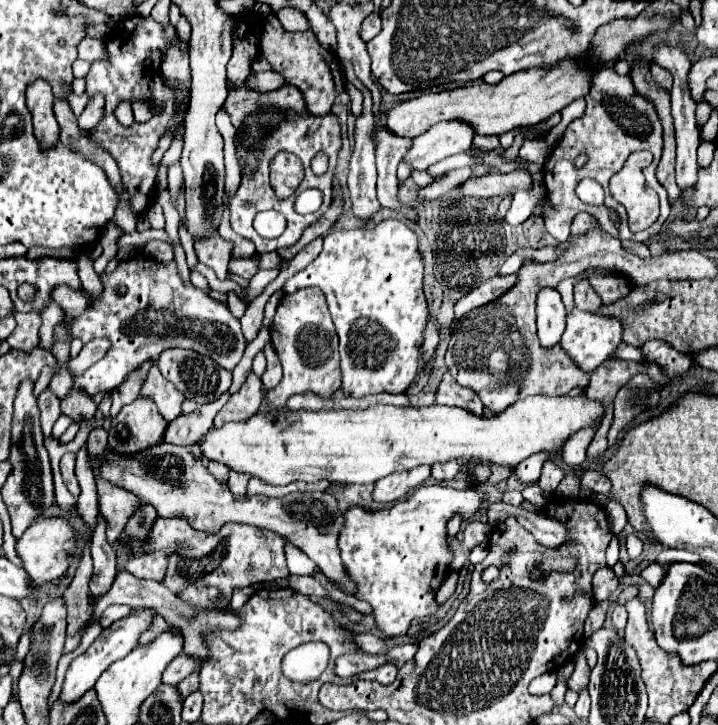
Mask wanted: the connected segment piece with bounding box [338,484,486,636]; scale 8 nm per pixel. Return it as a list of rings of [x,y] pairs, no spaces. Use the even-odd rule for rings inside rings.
[[[420,486],[406,502],[396,502],[392,508],[370,510],[364,506],[350,506],[344,512],[344,524],[338,536],[338,546],[342,552],[342,564],[346,574],[356,584],[356,598],[364,600],[372,606],[372,616],[376,626],[386,636],[406,636],[414,618],[424,618],[436,612],[438,604],[434,596],[446,578],[448,564],[452,560],[448,544],[446,544],[446,522],[452,514],[460,512],[464,518],[474,514],[486,502],[484,494],[476,490],[456,490],[450,486]]]

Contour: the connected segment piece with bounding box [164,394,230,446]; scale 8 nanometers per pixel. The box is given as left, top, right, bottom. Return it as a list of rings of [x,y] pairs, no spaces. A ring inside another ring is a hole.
[[[222,394],[220,400],[216,400],[214,404],[206,404],[206,406],[202,406],[200,410],[196,410],[192,414],[186,414],[186,416],[182,414],[176,420],[172,420],[166,428],[166,432],[164,432],[164,442],[178,444],[178,446],[196,444],[212,428],[214,416],[226,404],[228,396],[230,394]]]

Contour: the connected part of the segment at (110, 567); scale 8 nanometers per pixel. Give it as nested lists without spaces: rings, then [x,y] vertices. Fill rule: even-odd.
[[[98,512],[96,522],[98,524],[92,536],[92,544],[90,544],[92,560],[94,560],[94,576],[90,580],[90,590],[94,598],[102,598],[110,590],[110,584],[114,582],[114,576],[116,576],[116,556],[114,556],[116,546],[110,546],[104,538],[106,520],[102,520],[100,512]]]

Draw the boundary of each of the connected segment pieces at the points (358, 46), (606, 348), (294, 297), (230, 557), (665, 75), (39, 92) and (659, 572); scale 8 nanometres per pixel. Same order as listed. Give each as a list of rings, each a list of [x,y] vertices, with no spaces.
[[[372,2],[366,4],[334,4],[330,10],[330,22],[336,26],[338,32],[338,54],[342,60],[352,62],[354,72],[358,76],[360,82],[364,82],[364,86],[372,92],[372,100],[374,100],[374,118],[380,118],[380,104],[382,104],[382,90],[376,84],[376,80],[372,78],[370,72],[370,56],[366,52],[366,42],[360,38],[358,30],[362,20],[374,10]]]
[[[572,308],[572,312],[566,318],[566,330],[562,334],[560,344],[562,348],[566,348],[566,352],[570,352],[570,358],[574,358],[574,362],[580,368],[584,368],[586,372],[592,372],[598,364],[612,358],[618,346],[622,344],[622,322],[616,316],[584,314],[582,310]]]
[[[302,288],[282,298],[274,316],[272,346],[280,358],[284,376],[276,388],[266,390],[264,402],[268,408],[286,408],[290,396],[304,392],[330,398],[340,388],[338,336],[326,308],[326,300],[318,288]]]
[[[158,516],[146,538],[146,548],[170,548],[172,544],[182,544],[182,548],[168,556],[168,568],[162,584],[174,594],[188,586],[198,588],[220,588],[222,596],[216,608],[226,612],[232,592],[236,588],[246,588],[256,582],[272,582],[288,576],[284,560],[284,538],[272,530],[262,530],[252,524],[228,522],[218,532],[196,530],[186,518],[162,518]]]
[[[652,64],[652,66],[650,66],[650,74],[652,74],[652,78],[654,78],[664,90],[670,90],[670,88],[672,88],[672,76],[670,76],[670,72],[664,70],[662,66]]]
[[[36,78],[26,88],[26,104],[32,114],[34,134],[44,150],[54,148],[58,144],[58,136],[60,136],[60,126],[54,118],[52,102],[54,102],[52,86],[44,78]]]
[[[652,563],[645,569],[643,569],[640,575],[654,588],[656,589],[660,582],[664,578],[666,571],[658,563]]]

